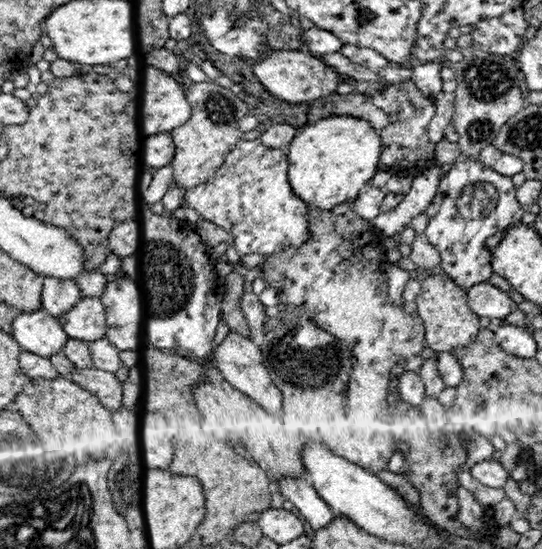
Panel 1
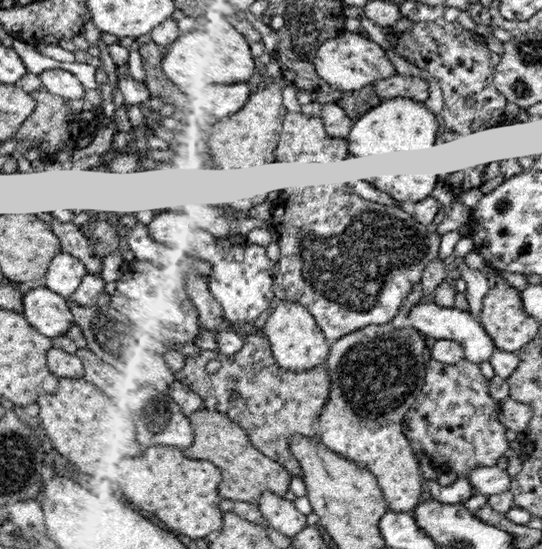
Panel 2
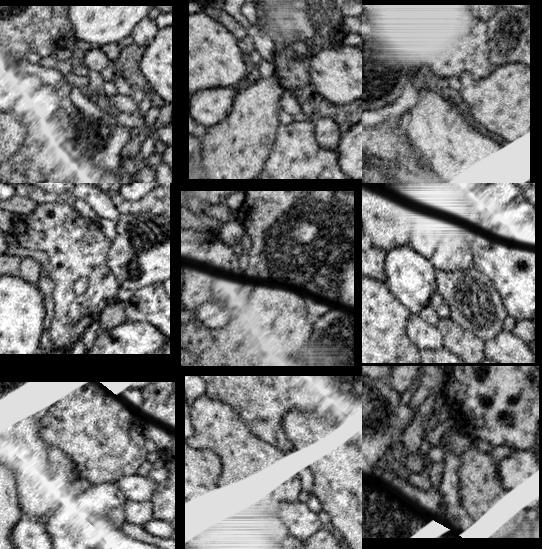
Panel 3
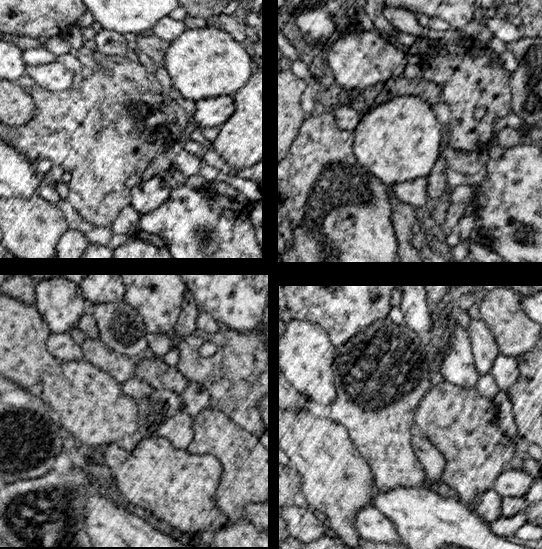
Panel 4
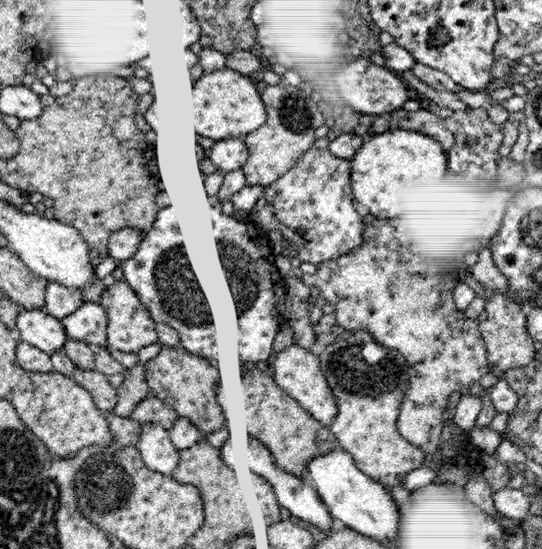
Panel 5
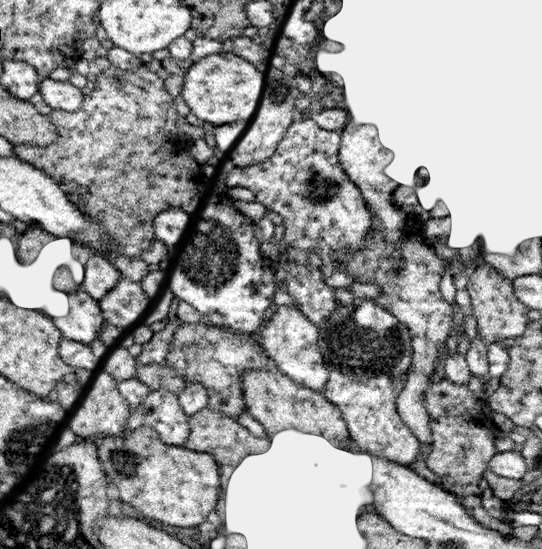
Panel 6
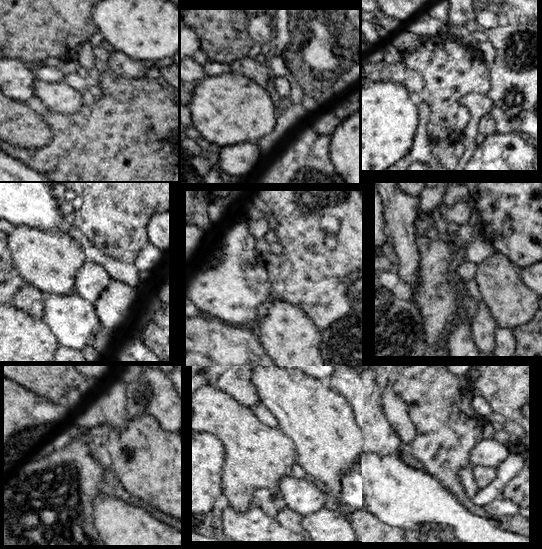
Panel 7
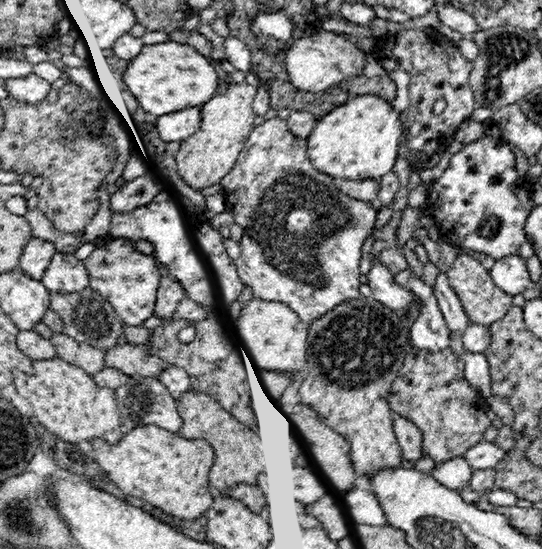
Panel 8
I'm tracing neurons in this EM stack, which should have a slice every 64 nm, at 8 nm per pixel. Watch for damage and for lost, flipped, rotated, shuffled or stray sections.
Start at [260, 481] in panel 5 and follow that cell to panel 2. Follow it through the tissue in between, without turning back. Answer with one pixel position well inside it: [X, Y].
[246, 474]

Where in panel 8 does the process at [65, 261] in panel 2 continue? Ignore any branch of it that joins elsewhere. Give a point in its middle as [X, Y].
[36, 257]

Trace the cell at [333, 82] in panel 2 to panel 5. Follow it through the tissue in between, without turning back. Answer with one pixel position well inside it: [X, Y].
[368, 89]

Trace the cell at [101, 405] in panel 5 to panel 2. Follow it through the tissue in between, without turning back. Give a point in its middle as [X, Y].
[109, 379]

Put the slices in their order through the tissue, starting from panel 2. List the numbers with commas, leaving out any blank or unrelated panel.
2, 3, 8, 4, 7, 6, 1, 5

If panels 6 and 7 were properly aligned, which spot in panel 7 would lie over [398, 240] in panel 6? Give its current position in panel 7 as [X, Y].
[408, 224]

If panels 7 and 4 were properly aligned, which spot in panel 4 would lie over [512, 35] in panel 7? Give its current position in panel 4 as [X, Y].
[535, 46]

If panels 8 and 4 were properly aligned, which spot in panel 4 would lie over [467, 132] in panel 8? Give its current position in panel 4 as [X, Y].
[507, 139]

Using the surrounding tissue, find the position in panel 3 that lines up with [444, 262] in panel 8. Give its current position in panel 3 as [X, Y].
[454, 456]

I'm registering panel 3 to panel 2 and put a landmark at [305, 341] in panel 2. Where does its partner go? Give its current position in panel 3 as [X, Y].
[286, 317]

